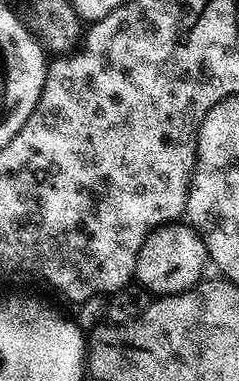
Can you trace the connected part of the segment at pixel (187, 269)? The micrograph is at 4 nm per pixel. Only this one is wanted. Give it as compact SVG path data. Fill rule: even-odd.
M162 223L156 229L152 229L146 235L145 242L139 248L137 257L137 272L135 274L136 284L142 285L153 295L168 295L171 293L182 293L192 289L198 281L206 276L207 254L205 245L201 238L185 223Z

